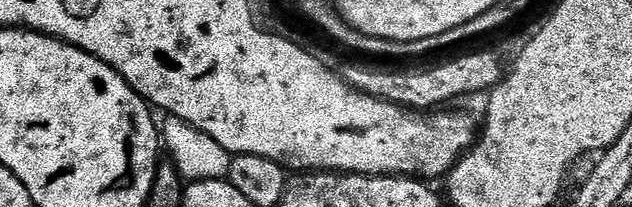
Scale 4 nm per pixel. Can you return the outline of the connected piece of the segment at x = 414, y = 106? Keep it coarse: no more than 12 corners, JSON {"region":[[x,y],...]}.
{"region":[[494,52],[460,55],[429,71],[352,67],[363,95],[428,113],[459,95],[491,92]]}

